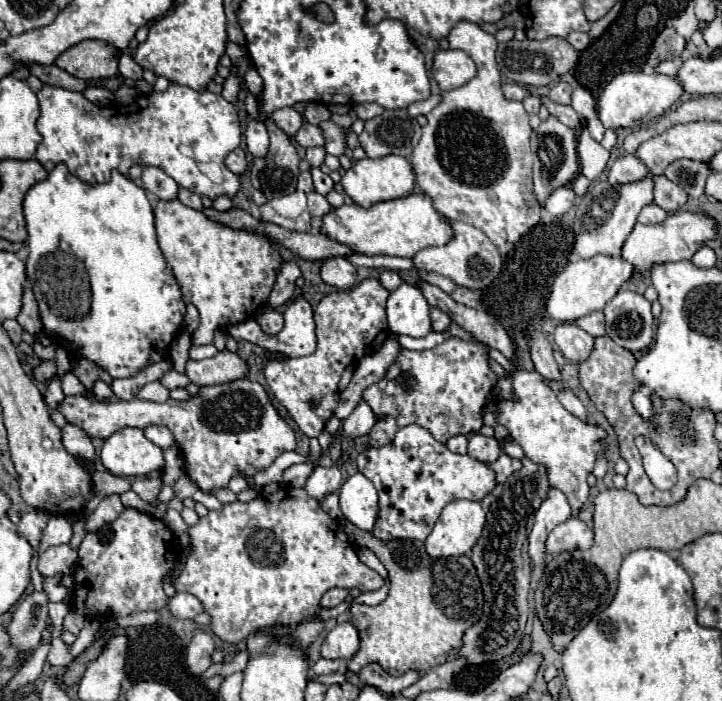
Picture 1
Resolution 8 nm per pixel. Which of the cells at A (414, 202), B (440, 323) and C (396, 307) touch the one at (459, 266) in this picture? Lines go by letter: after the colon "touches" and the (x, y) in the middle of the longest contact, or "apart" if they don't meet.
A: touches (438, 245)
B: apart
C: apart

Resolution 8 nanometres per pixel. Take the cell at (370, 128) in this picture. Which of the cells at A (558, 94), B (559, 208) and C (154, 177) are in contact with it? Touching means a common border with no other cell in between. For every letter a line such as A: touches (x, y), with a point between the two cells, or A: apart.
A: apart
B: apart
C: apart

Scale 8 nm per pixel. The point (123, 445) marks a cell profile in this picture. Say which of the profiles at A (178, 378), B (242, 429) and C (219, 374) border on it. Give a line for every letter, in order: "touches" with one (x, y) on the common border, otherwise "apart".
A: apart
B: touches (123, 428)
C: apart

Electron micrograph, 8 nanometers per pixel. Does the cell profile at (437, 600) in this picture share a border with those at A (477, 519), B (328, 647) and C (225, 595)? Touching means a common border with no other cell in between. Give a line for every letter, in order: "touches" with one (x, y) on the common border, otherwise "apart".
A: touches (441, 556)
B: touches (359, 639)
C: touches (346, 535)

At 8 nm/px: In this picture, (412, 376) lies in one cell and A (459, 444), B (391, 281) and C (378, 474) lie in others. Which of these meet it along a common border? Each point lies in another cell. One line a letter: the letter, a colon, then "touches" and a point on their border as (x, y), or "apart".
A: touches (456, 435)
B: apart
C: touches (408, 425)

